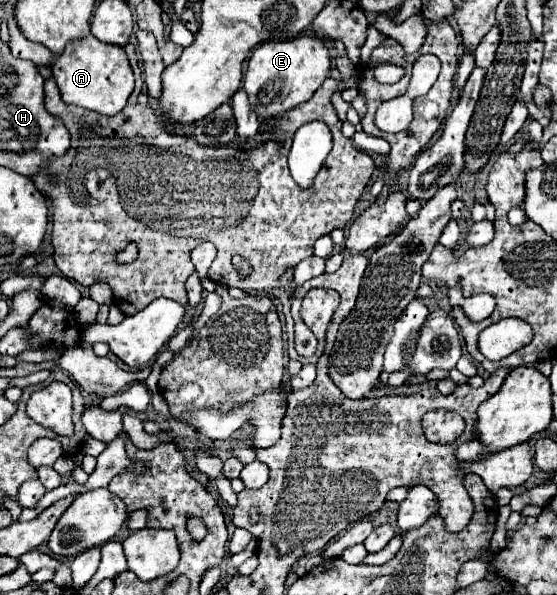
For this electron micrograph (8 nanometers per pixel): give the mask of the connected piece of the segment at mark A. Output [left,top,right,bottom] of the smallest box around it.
[52,35,134,115]

